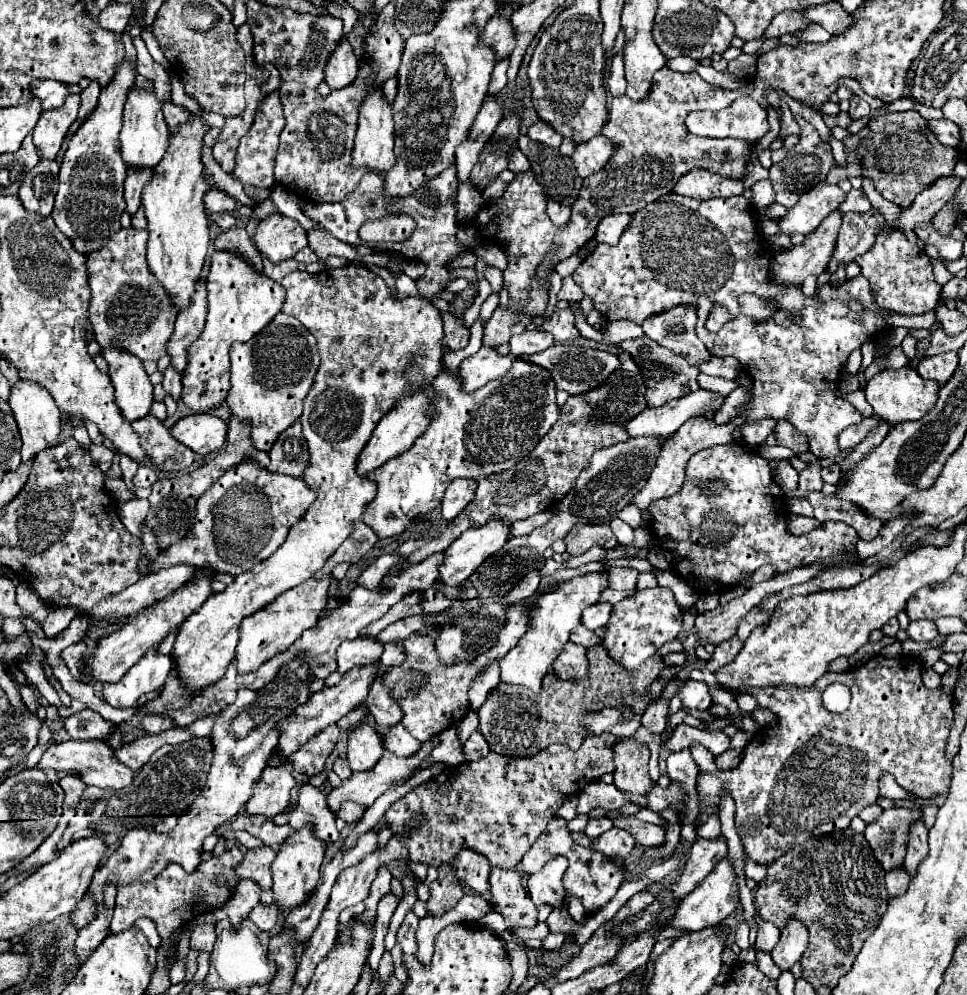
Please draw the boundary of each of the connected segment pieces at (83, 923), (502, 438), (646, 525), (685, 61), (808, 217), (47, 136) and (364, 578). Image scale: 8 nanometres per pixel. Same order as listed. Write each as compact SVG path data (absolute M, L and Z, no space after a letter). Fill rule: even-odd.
M87 893L85 899L79 902L79 907L76 907L72 913L72 920L74 926L80 930L83 927L87 927L91 921L95 919L95 907L93 907L93 901L91 901L91 895Z
M515 359L513 367L495 381L489 381L481 389L473 393L461 391L459 379L449 375L439 375L433 381L433 387L439 393L439 399L435 401L435 419L431 421L429 429L399 457L389 459L385 465L369 473L369 479L377 483L377 497L367 505L367 513L363 513L363 521L375 529L377 537L393 537L407 529L409 521L415 517L421 517L429 511L433 511L443 501L443 493L447 485L457 477L467 479L479 479L483 475L499 473L509 467L513 467L517 461L521 461L531 449L535 449L535 441L551 429L551 425L559 417L559 407L555 401L555 381L551 381L551 373L543 369L541 365L531 365L531 361Z
M741 413L737 415L727 424L718 425L715 421L707 421L707 419L691 419L691 421L685 421L665 443L665 447L661 449L659 457L657 457L657 463L647 479L647 485L631 499L631 505L639 505L639 509L643 511L643 529L651 529L651 513L649 513L649 505L657 499L663 499L663 497L671 497L675 495L683 481L687 479L685 477L685 467L687 467L687 461L691 459L693 453L713 447L713 445L727 445L733 441L733 430L740 427L747 420L747 413Z
M677 57L677 59L669 59L667 67L675 69L675 71L695 71L697 69L697 61L691 57Z
M825 181L817 183L813 189L801 195L797 205L789 209L785 217L779 219L781 233L811 235L827 215L837 211L843 199L845 199L845 193L837 185L829 185Z
M69 95L63 107L45 111L39 117L39 123L33 129L33 143L41 159L49 161L55 159L69 127L77 119L77 111L79 111L79 95Z
M386 553L381 555L364 570L356 584L366 589L377 588L383 577L387 574L387 571L394 563L398 563L399 560L400 556L398 554Z

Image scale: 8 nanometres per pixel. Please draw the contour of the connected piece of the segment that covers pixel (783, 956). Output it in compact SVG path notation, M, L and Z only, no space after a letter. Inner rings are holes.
M791 919L781 931L781 939L771 951L771 957L781 971L789 971L795 963L799 963L807 949L807 937L807 929L795 919Z

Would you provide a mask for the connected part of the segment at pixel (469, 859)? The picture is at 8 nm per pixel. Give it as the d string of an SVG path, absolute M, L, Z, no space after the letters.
M461 849L457 859L457 877L461 883L469 885L479 895L487 895L489 871L491 871L489 861L481 853L475 853L473 849Z

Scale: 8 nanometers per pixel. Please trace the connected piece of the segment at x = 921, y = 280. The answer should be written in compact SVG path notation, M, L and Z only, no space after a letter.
M903 231L879 235L875 245L867 253L855 257L855 261L861 267L861 275L871 283L875 301L883 309L901 315L923 315L937 307L941 285L933 279L933 265L927 253L917 243L911 243Z

